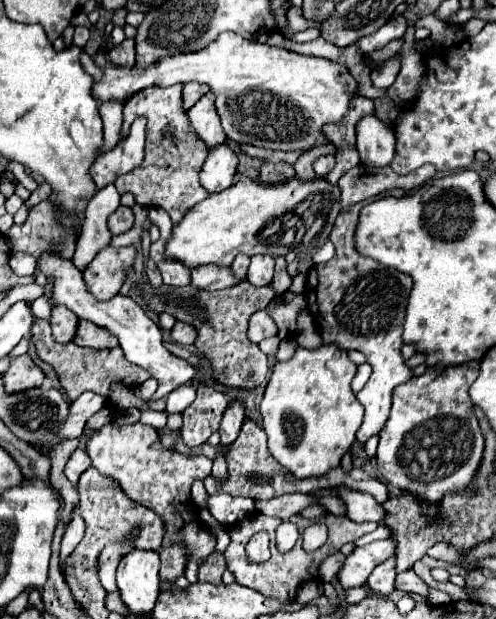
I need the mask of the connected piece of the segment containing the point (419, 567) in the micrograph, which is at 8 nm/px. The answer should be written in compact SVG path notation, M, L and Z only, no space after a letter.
M418 560L418 562L416 562L412 568L414 568L414 572L416 572L416 574L418 574L418 576L420 576L420 578L422 578L422 580L428 584L428 586L432 586L432 588L434 588L436 580L432 578L432 574L430 574L430 568L428 568L428 566L426 566L422 560Z

